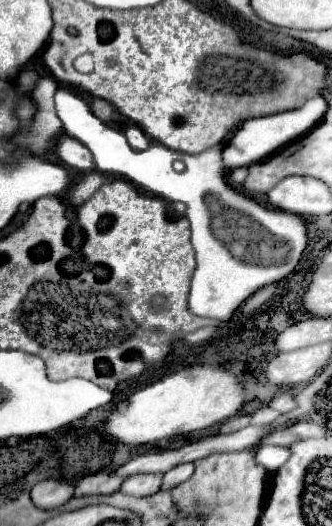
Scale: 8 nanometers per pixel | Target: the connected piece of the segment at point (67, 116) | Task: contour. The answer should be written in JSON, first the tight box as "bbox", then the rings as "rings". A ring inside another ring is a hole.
{"bbox":[56,87,308,321],"rings":[[[66,87],[56,91],[56,113],[64,123],[64,131],[82,141],[94,155],[100,173],[120,175],[136,187],[164,201],[182,201],[192,229],[192,247],[196,251],[196,271],[188,307],[198,317],[228,321],[234,311],[258,289],[288,277],[308,245],[306,219],[296,213],[262,207],[242,191],[232,189],[226,179],[222,161],[222,145],[214,145],[196,155],[168,149],[152,141],[148,149],[134,151],[122,131],[104,125],[88,107],[88,103]],[[182,161],[184,171],[174,171],[172,163]]]}

